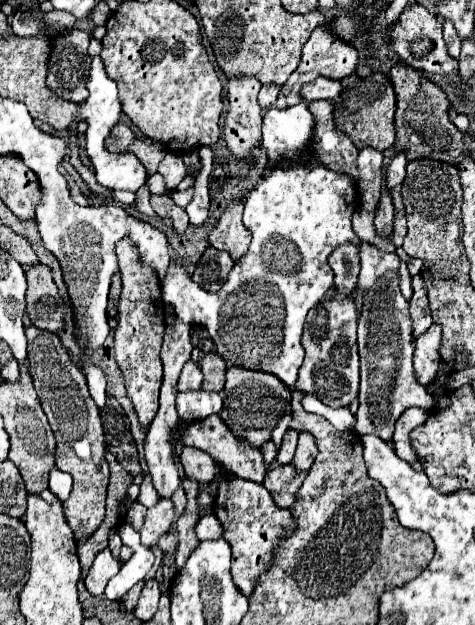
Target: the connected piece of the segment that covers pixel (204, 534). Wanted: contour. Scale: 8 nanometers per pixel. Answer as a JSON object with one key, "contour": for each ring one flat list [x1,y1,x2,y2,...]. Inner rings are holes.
{"contour":[[206,514,206,516,202,516,198,520,196,536,198,536,198,540,216,540,216,538,222,538,222,528,220,528,220,522,216,520,214,514]]}

